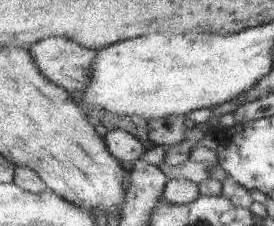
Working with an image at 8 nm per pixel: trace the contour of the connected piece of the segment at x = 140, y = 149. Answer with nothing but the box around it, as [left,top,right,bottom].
[104,129,153,164]

